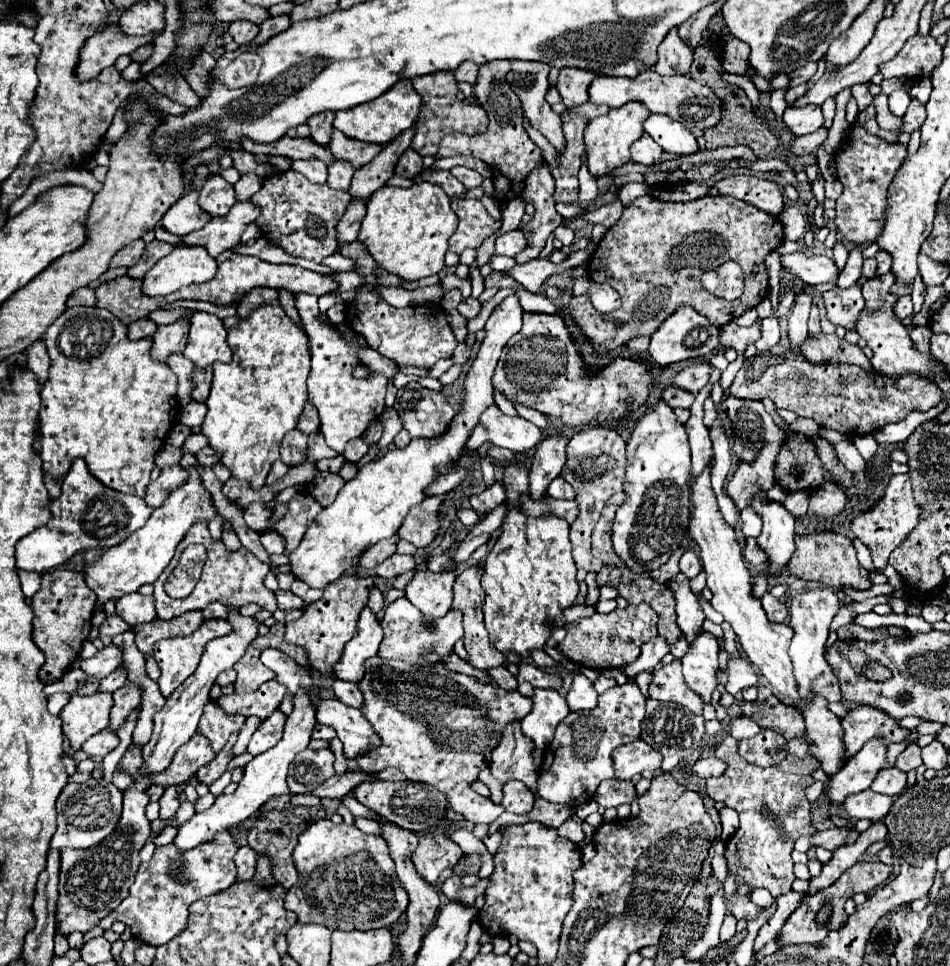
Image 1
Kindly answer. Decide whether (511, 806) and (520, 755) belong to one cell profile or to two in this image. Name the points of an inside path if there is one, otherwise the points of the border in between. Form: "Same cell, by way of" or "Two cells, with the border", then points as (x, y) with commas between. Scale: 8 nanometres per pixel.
Two cells, with the border (505, 784), (507, 781), (519, 780), (525, 783), (525, 785), (528, 788), (530, 788), (530, 790), (532, 790), (533, 793), (535, 793)

